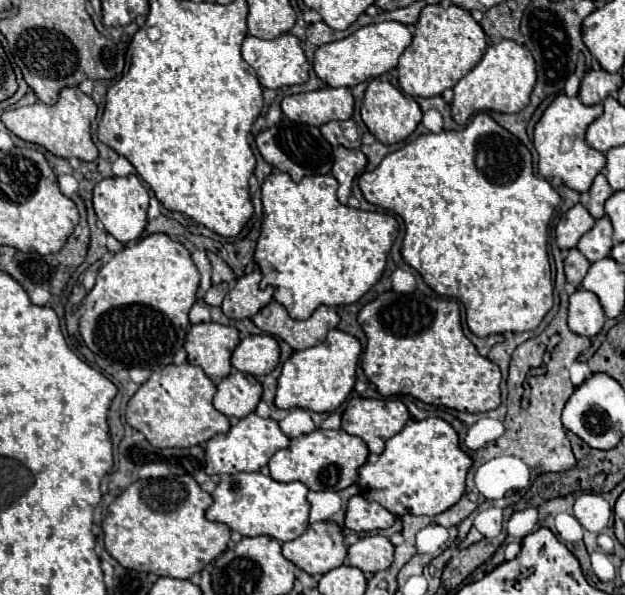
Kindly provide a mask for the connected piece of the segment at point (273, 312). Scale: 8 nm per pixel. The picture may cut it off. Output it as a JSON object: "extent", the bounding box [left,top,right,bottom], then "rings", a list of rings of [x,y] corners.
{"extent":[252,301,340,351],"rings":[[[270,301],[258,315],[252,317],[254,325],[274,337],[284,339],[294,351],[308,349],[322,343],[330,329],[340,321],[334,307],[320,305],[306,321],[296,321],[288,315],[286,307],[278,301]]]}

